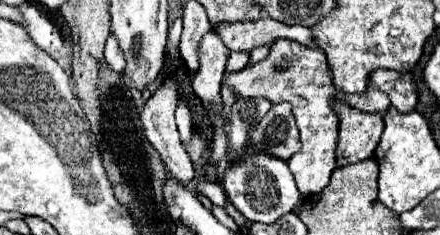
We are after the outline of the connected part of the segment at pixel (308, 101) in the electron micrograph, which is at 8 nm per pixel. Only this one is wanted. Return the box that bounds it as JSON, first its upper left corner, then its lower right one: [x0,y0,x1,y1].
[225,40,389,198]

